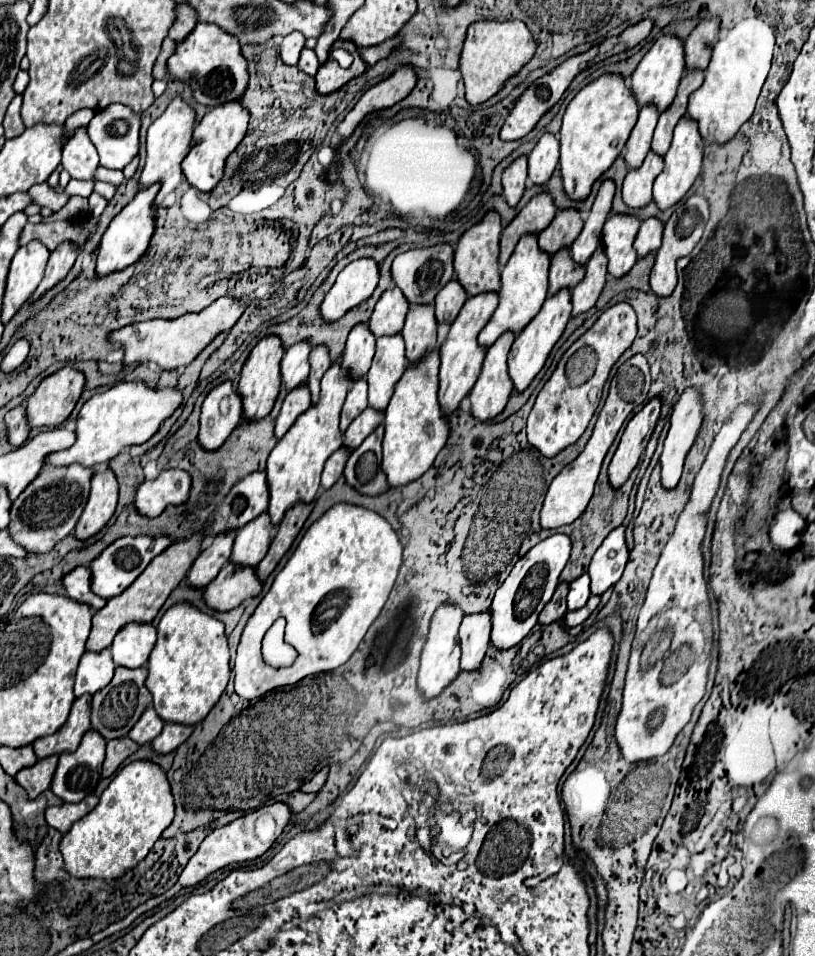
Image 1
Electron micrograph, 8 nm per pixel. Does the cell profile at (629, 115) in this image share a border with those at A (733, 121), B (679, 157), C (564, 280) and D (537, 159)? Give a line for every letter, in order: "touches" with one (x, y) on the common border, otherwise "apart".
A: apart
B: apart
C: apart
D: touches (559, 150)

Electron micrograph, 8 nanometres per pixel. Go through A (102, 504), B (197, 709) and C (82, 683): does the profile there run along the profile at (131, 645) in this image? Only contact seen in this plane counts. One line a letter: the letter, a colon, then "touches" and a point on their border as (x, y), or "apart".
A: apart
B: touches (153, 648)
C: touches (112, 657)

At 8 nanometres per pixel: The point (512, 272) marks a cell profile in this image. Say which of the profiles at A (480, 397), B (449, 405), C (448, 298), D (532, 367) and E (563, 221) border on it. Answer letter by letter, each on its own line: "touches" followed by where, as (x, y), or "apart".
A: touches (501, 337)
B: touches (487, 322)
C: apart
D: touches (533, 318)
E: touches (540, 249)

